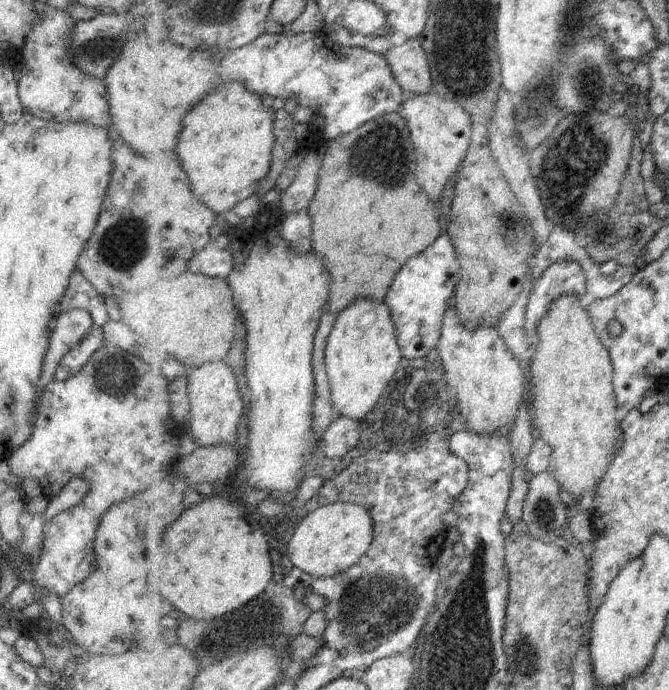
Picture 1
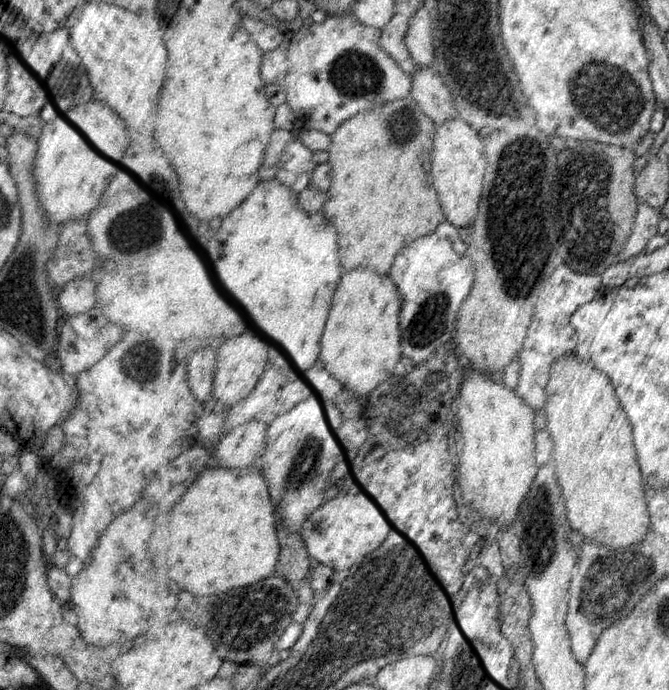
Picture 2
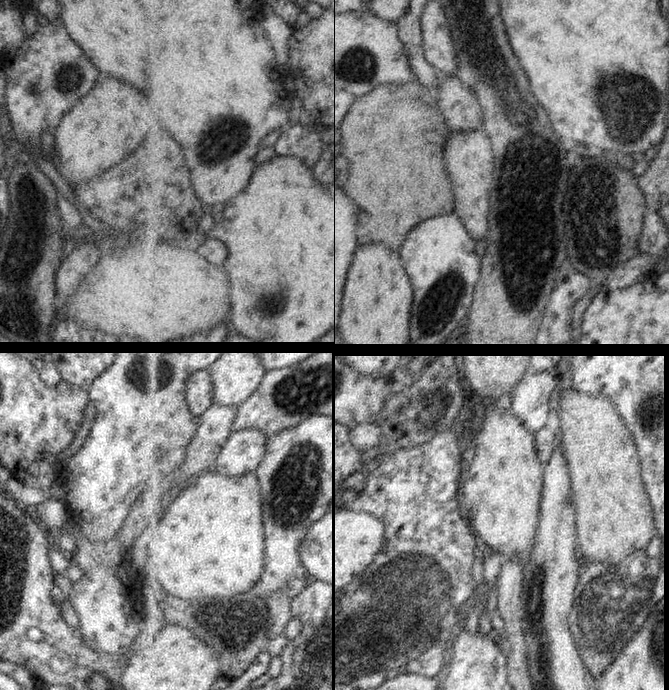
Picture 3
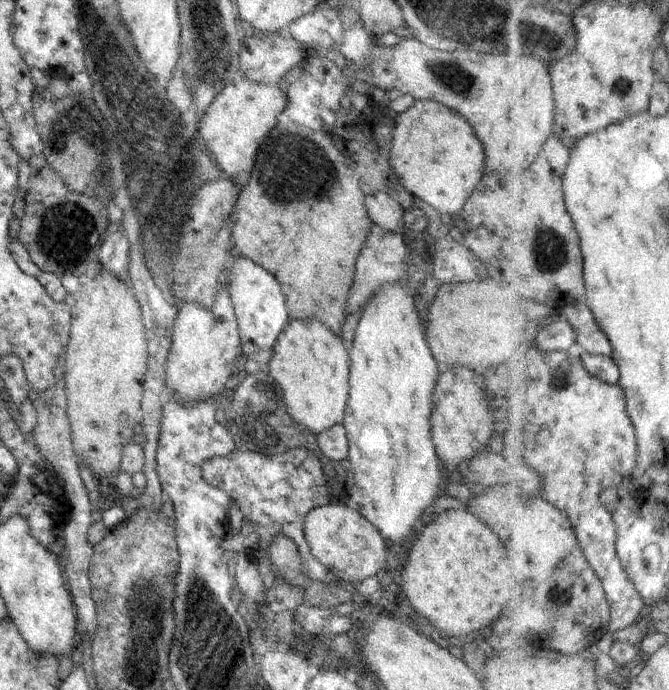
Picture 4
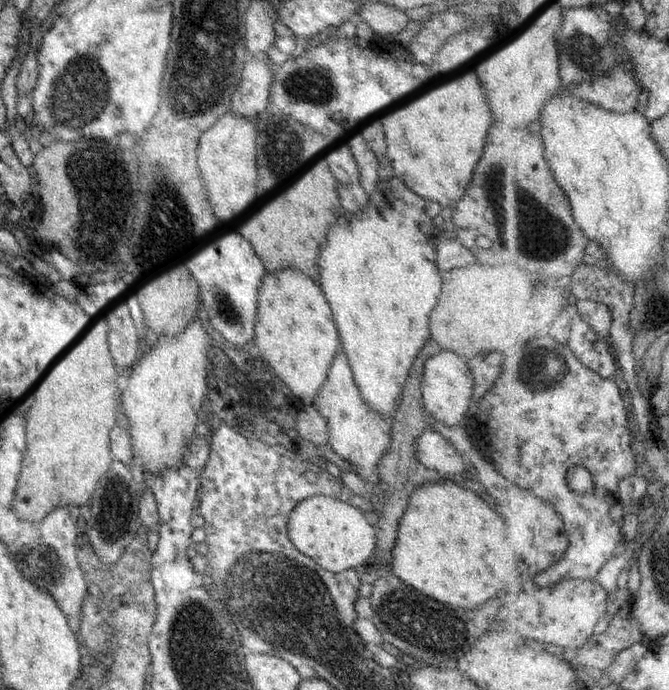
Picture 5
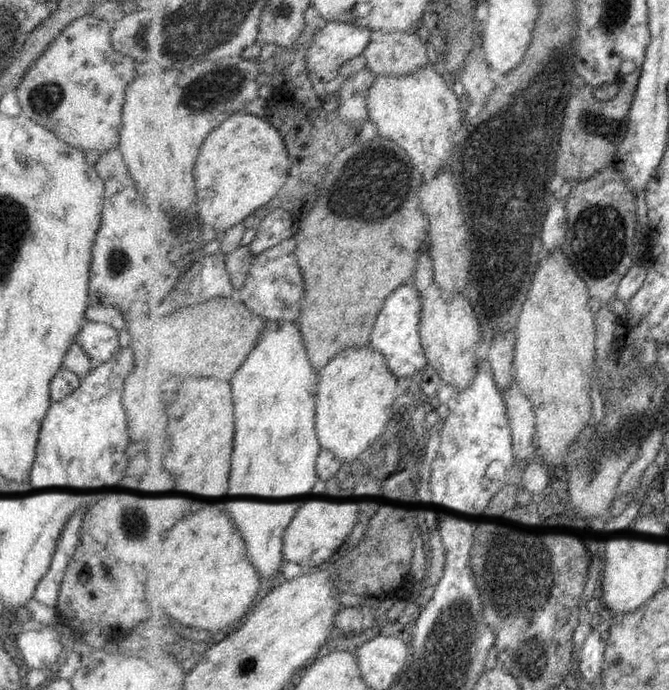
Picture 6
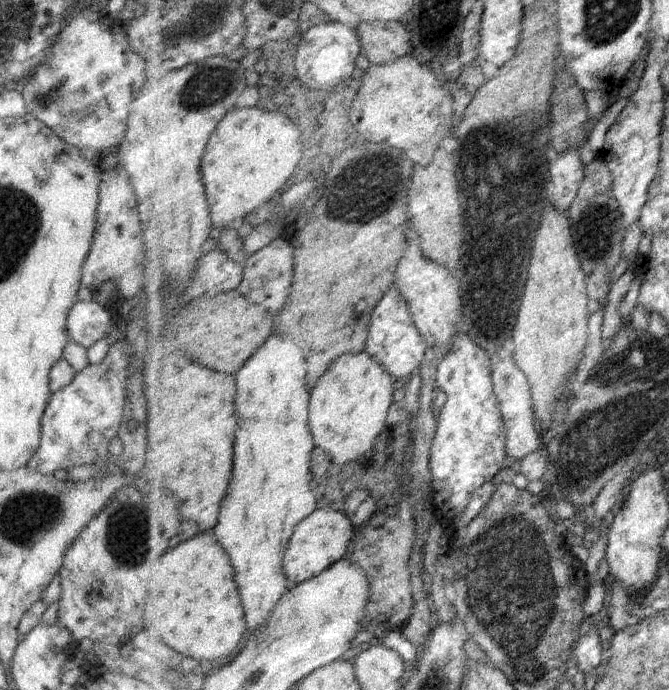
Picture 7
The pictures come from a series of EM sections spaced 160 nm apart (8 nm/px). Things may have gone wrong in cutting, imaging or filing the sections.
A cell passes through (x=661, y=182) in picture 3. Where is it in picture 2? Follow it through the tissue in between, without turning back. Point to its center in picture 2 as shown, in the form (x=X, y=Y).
(x=653, y=188)

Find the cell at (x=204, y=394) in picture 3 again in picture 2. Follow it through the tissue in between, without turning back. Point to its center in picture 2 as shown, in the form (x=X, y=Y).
(x=202, y=365)

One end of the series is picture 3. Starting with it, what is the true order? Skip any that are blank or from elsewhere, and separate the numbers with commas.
3, 2, 5, 1, 4, 6, 7

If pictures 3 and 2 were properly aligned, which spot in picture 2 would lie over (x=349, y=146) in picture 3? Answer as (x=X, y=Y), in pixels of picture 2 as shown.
(x=342, y=152)

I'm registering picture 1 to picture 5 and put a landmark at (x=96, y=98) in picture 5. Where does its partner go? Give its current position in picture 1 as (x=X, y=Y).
(x=578, y=90)

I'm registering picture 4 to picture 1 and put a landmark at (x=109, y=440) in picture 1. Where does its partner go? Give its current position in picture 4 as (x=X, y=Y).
(x=559, y=440)

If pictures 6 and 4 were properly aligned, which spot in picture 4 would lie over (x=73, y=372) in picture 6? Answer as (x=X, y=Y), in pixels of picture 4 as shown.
(x=594, y=361)

